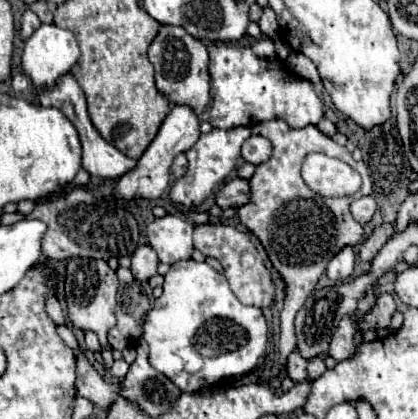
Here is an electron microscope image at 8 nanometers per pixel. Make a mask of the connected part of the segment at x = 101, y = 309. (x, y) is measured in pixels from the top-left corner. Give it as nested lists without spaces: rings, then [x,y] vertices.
[[[75,257],[67,263],[67,277],[65,277],[65,299],[67,299],[67,309],[69,309],[69,319],[73,327],[83,329],[83,331],[93,331],[99,335],[101,348],[110,348],[115,360],[122,358],[122,353],[113,349],[107,340],[107,331],[115,327],[115,307],[117,307],[117,273],[107,265],[107,261],[97,259],[81,259]]]

